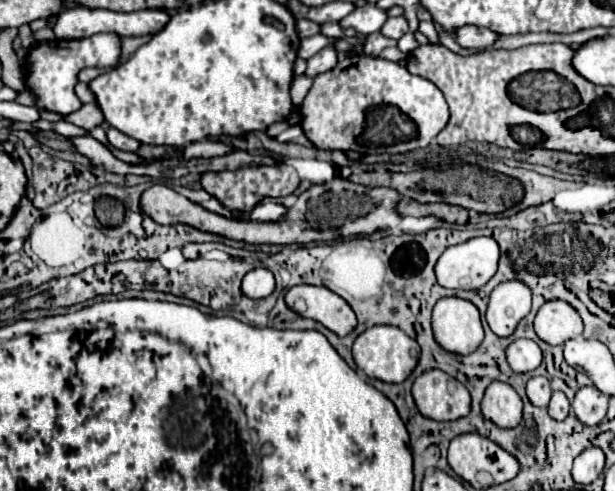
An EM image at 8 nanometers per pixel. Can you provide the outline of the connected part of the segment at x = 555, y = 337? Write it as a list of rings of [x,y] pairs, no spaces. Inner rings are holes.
[[[554,300],[546,302],[538,310],[534,320],[534,330],[544,342],[552,346],[564,346],[564,342],[582,334],[584,324],[580,314],[570,304]]]

